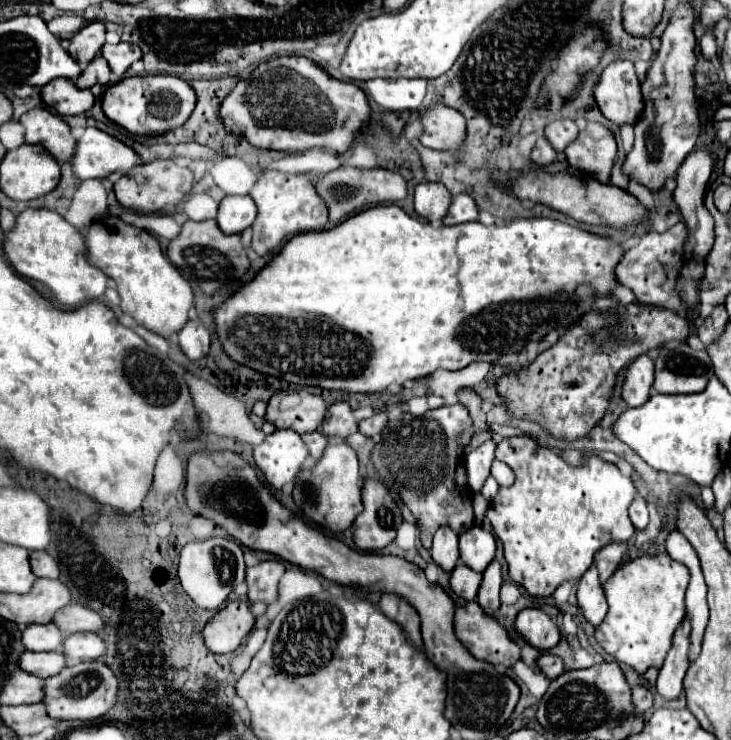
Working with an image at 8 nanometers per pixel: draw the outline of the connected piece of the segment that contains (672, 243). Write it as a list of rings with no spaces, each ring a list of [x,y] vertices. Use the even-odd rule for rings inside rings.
[[[678,222],[676,226],[668,228],[664,234],[658,234],[658,232],[644,234],[634,248],[624,252],[622,260],[614,268],[614,276],[618,284],[630,288],[636,300],[642,304],[652,304],[652,306],[662,306],[674,312],[684,312],[686,308],[682,306],[676,294],[676,280],[682,266],[682,242],[686,240],[686,236],[688,232],[684,222]]]

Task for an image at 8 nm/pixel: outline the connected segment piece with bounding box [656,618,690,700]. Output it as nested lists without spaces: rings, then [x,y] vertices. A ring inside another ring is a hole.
[[[684,618],[684,622],[678,626],[676,636],[674,636],[674,646],[666,656],[664,666],[660,668],[658,680],[656,680],[656,690],[660,698],[664,700],[674,700],[682,694],[682,680],[688,670],[688,642],[690,640],[690,620]]]

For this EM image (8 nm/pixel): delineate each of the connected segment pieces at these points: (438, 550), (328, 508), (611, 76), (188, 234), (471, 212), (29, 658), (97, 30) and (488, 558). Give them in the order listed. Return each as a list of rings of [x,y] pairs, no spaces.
[[[448,526],[434,534],[434,544],[430,548],[432,560],[444,570],[452,572],[458,564],[458,534],[454,534]]]
[[[330,444],[324,456],[312,470],[302,470],[294,482],[294,504],[302,516],[330,532],[344,532],[352,526],[354,518],[362,512],[360,488],[358,488],[358,460],[356,452],[346,444]]]
[[[632,62],[610,64],[594,90],[600,112],[616,126],[634,126],[642,114],[642,92]]]
[[[188,220],[184,222],[180,234],[168,244],[166,250],[170,262],[182,272],[184,278],[198,282],[200,288],[204,290],[204,294],[212,296],[214,292],[222,292],[222,296],[226,298],[228,294],[236,292],[238,286],[242,286],[244,276],[250,268],[250,260],[244,252],[244,246],[240,242],[238,234],[224,234],[216,220],[202,220],[202,222],[194,222]]]
[[[460,194],[452,198],[450,210],[444,218],[444,226],[456,226],[464,222],[476,222],[478,220],[478,206],[468,194]]]
[[[24,652],[18,664],[28,674],[48,678],[50,674],[58,674],[58,670],[62,670],[62,666],[66,666],[68,662],[66,658],[62,658],[62,652]]]
[[[90,22],[72,36],[68,52],[76,62],[88,64],[102,50],[104,42],[106,42],[104,40],[104,24],[102,22]]]
[[[474,526],[474,530],[460,534],[460,560],[464,566],[476,572],[484,572],[486,566],[494,560],[494,552],[496,540],[484,528]]]

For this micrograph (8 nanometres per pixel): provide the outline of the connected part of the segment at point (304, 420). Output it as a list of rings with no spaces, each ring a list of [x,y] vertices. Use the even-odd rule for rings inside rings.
[[[276,392],[266,410],[266,420],[276,428],[292,428],[298,434],[314,432],[326,416],[326,402],[322,396],[308,392]]]

